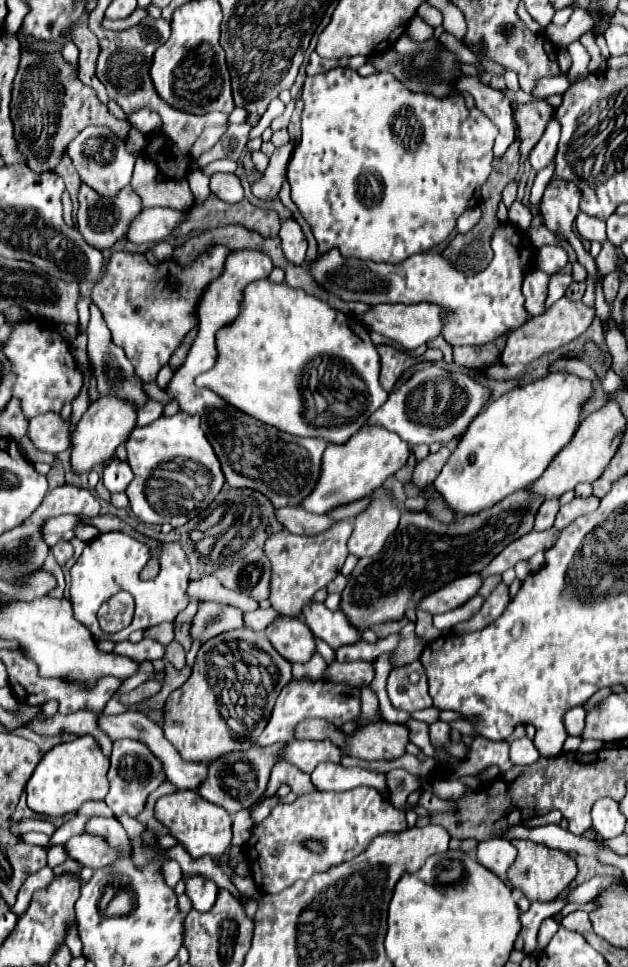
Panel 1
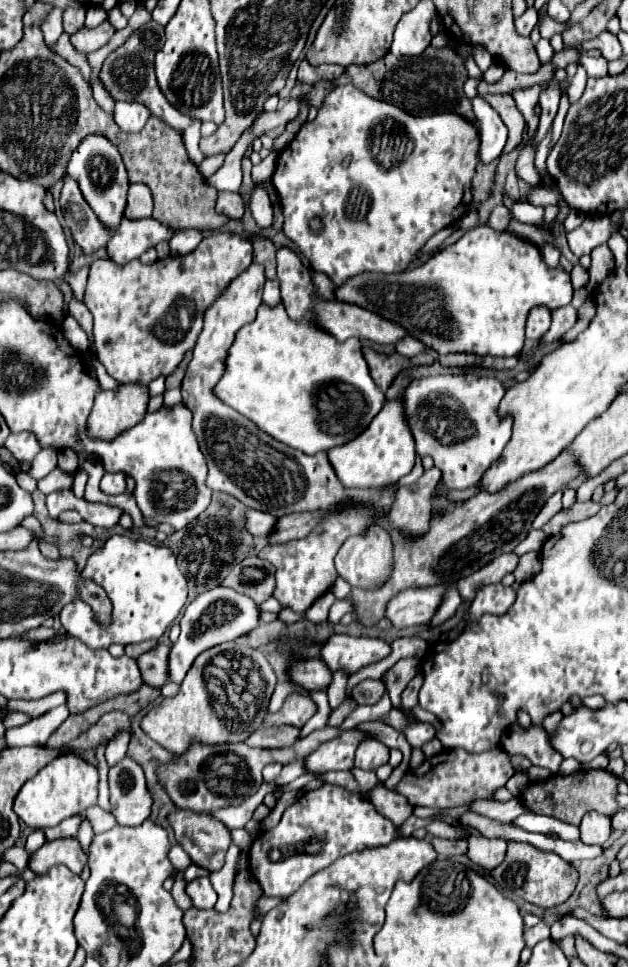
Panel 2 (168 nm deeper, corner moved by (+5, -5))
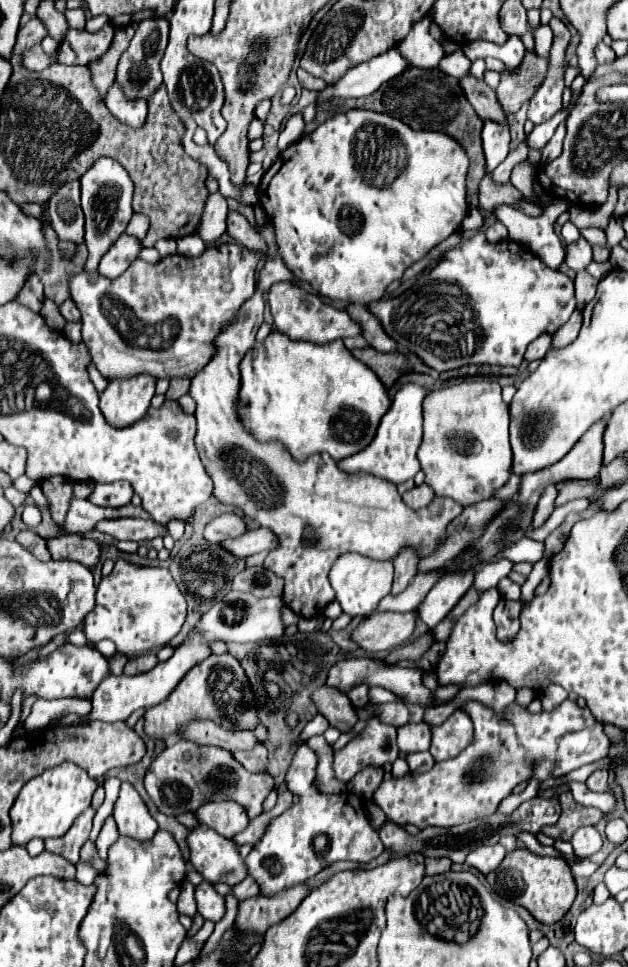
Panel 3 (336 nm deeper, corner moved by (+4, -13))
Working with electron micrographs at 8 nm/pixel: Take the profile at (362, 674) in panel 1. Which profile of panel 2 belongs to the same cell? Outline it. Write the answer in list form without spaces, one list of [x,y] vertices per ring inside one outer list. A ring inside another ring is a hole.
[[[364,680],[352,690],[352,698],[356,704],[376,704],[386,694],[386,686],[380,680]]]

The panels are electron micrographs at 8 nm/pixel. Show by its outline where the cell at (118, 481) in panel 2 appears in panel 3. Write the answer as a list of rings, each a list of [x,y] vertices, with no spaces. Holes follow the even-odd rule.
[[[111,482],[111,484],[95,484],[89,500],[97,506],[125,506],[131,502],[133,488],[129,482]]]

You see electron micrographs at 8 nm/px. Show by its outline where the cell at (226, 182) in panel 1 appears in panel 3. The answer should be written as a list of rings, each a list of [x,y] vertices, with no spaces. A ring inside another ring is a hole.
[[[229,210],[229,214],[227,214],[227,234],[237,244],[241,244],[249,250],[265,250],[263,238],[255,232],[255,228],[247,222],[247,218],[237,210]]]

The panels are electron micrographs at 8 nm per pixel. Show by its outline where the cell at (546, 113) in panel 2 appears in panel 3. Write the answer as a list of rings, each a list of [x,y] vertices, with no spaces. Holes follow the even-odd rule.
[[[551,18],[549,22],[555,40],[553,40],[553,48],[549,54],[549,72],[545,82],[541,84],[541,88],[535,92],[535,96],[529,102],[529,112],[527,118],[531,122],[545,122],[549,118],[553,118],[559,110],[561,110],[561,94],[563,94],[563,66],[565,66],[565,48],[569,44],[571,32],[565,26],[565,22],[561,22],[559,18]]]

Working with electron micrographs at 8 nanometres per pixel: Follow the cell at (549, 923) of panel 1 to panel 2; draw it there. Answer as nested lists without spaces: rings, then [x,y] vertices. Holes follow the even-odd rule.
[[[540,922],[540,924],[532,926],[532,928],[528,928],[528,930],[524,932],[524,938],[526,938],[526,946],[528,946],[528,948],[534,948],[540,940],[550,938],[550,928],[546,926],[546,922]]]

